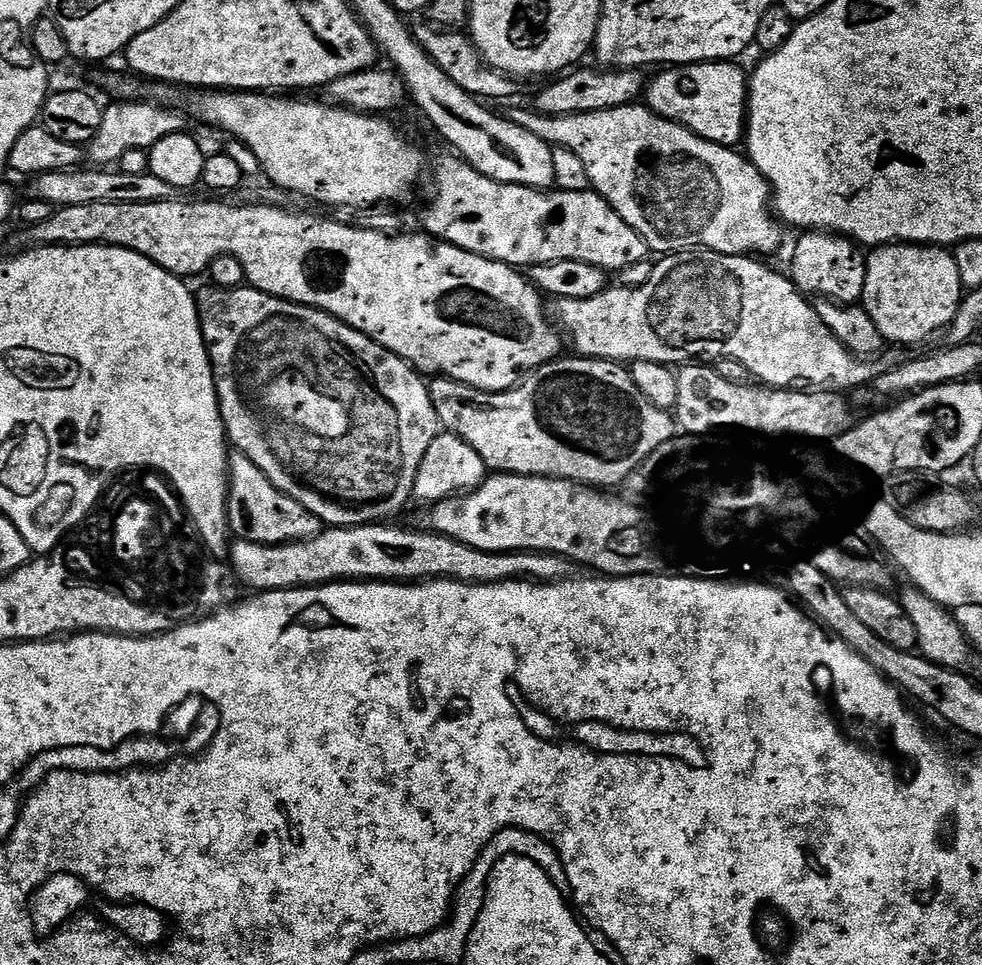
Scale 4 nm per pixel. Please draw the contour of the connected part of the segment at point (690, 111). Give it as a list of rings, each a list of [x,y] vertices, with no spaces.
[[[705,62],[703,64],[681,64],[668,66],[646,84],[646,104],[662,118],[675,124],[686,126],[694,134],[706,138],[715,144],[736,146],[744,139],[747,119],[748,81],[747,71],[743,72],[736,62]]]

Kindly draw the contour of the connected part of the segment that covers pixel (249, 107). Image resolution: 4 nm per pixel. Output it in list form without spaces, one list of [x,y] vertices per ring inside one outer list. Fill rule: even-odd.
[[[188,90],[185,91],[184,104],[188,107],[187,115],[201,120],[210,127],[220,127],[222,131],[229,132],[236,140],[241,140],[246,147],[252,151],[254,159],[260,163],[262,171],[268,175],[269,185],[281,188],[283,192],[293,197],[305,196],[316,204],[325,204],[328,208],[360,208],[359,210],[372,210],[377,206],[388,206],[391,200],[404,200],[411,194],[414,184],[420,176],[416,168],[422,164],[421,154],[392,126],[388,118],[380,114],[369,114],[366,112],[352,112],[348,108],[339,107],[331,102],[319,104],[316,100],[287,100],[284,94],[261,94],[258,92],[242,92],[239,90]]]

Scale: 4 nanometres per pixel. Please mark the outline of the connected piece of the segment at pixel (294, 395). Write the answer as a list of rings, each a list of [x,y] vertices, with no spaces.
[[[207,286],[195,293],[196,309],[200,315],[200,329],[208,347],[208,357],[212,363],[212,373],[216,383],[216,393],[220,403],[220,413],[224,419],[224,430],[231,447],[246,454],[270,482],[282,494],[294,498],[310,514],[320,519],[321,525],[333,528],[353,528],[359,524],[374,524],[389,521],[392,516],[407,506],[413,499],[412,487],[422,464],[422,454],[426,454],[430,442],[440,435],[440,419],[430,402],[428,385],[425,377],[417,372],[411,364],[396,356],[390,350],[374,342],[365,332],[354,330],[348,324],[335,320],[330,314],[320,312],[317,308],[308,308],[304,304],[295,304],[289,300],[279,300],[276,296],[266,294],[251,286],[238,288],[218,288]]]

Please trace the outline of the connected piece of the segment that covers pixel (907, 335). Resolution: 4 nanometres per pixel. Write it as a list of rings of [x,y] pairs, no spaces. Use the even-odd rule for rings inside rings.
[[[897,242],[881,244],[867,253],[866,290],[862,306],[870,314],[874,326],[891,344],[920,344],[935,332],[943,333],[960,309],[962,285],[958,278],[956,257],[947,247]]]

